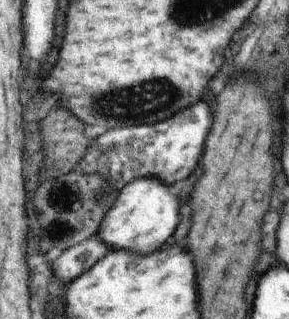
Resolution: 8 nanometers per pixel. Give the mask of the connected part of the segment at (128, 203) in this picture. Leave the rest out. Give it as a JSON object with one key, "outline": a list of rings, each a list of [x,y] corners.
{"outline":[[[141,177],[126,184],[105,213],[95,236],[111,250],[126,250],[138,255],[148,255],[163,248],[179,224],[180,198],[169,190],[171,187],[151,177]]]}

